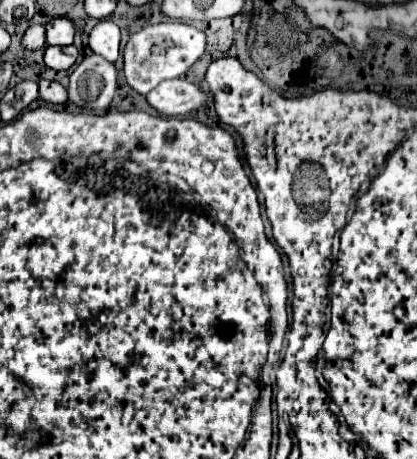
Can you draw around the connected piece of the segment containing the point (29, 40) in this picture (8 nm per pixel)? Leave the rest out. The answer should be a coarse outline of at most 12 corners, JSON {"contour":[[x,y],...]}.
{"contour":[[30,25],[22,35],[26,51],[40,51],[44,25]]}

